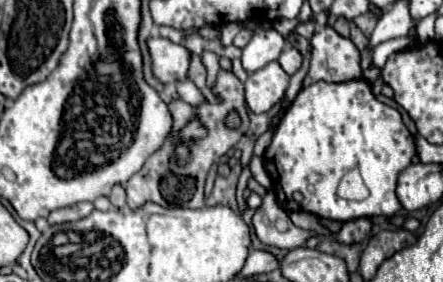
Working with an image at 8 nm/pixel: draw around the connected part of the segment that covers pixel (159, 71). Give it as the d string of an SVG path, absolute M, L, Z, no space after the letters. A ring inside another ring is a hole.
M149 38L147 48L151 56L153 76L159 82L167 84L167 82L179 82L187 78L189 50L185 46L175 44L167 38Z

